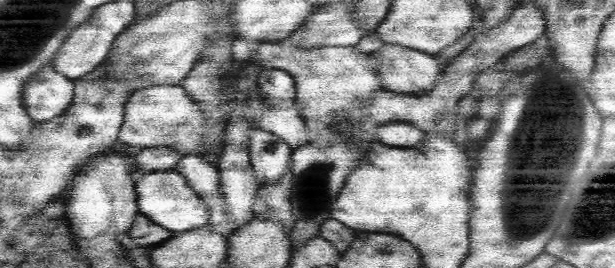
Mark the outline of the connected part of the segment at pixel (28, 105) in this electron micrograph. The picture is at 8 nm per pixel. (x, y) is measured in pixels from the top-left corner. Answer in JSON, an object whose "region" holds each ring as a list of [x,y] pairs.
{"region":[[[51,65],[35,71],[23,85],[23,105],[33,125],[59,119],[73,101],[75,81],[55,71]]]}

